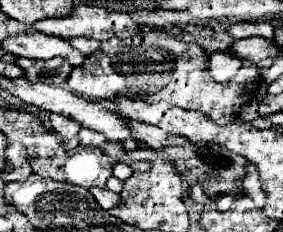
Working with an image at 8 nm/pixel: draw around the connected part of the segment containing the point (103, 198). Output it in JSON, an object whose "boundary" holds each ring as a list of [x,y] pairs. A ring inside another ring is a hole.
{"boundary":[[[91,188],[91,194],[95,196],[97,204],[103,208],[103,210],[111,210],[113,206],[120,202],[120,195],[114,192],[109,192],[105,188]]]}

